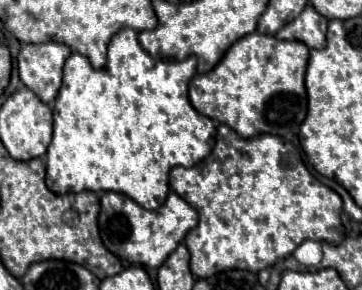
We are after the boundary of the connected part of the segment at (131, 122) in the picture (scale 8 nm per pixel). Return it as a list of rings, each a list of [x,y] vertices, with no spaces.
[[[121,29],[109,43],[109,61],[103,69],[93,69],[89,59],[81,53],[71,53],[69,59],[65,61],[63,67],[63,85],[59,89],[59,95],[55,99],[55,111],[53,111],[53,119],[55,119],[55,127],[53,127],[53,139],[47,147],[47,187],[53,193],[81,193],[81,191],[115,191],[115,193],[123,193],[127,197],[131,197],[133,201],[137,201],[141,207],[145,209],[157,209],[165,203],[167,193],[169,193],[169,171],[173,167],[193,167],[199,161],[203,161],[209,153],[211,153],[211,145],[213,145],[213,137],[215,137],[215,123],[213,119],[197,113],[187,97],[187,85],[191,81],[191,77],[195,75],[195,65],[197,65],[197,57],[187,57],[185,61],[153,61],[149,57],[149,53],[145,53],[137,41],[137,31],[133,29]]]

